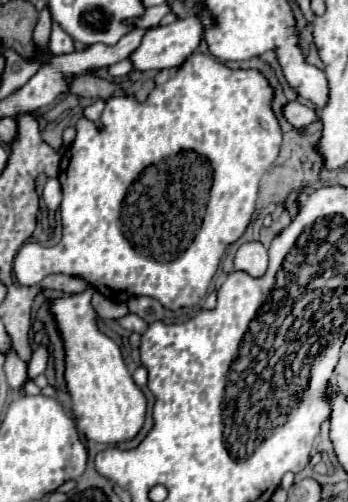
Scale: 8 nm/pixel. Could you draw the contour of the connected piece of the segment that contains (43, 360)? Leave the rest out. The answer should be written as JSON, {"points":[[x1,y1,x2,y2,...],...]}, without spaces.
{"points":[[38,344,36,350,34,350,34,356,32,356,30,364,28,364,28,376,30,376,30,380,36,378,38,374,42,374,42,372,46,370,46,366,48,366,48,356,50,356,48,346]]}

